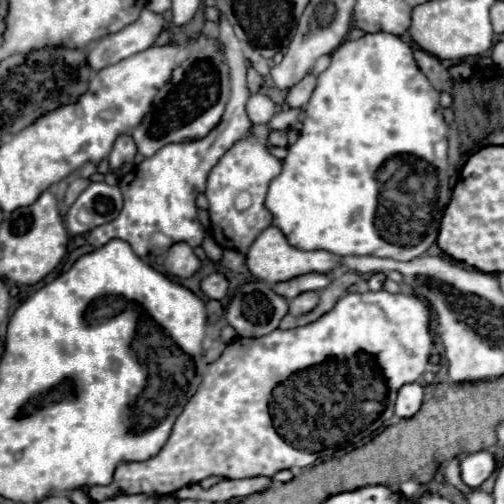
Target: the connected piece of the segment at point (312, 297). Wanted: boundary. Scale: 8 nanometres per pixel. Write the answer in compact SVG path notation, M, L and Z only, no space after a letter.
M303 292L301 296L297 296L289 302L289 312L293 316L303 316L303 314L311 312L317 304L319 304L319 292Z

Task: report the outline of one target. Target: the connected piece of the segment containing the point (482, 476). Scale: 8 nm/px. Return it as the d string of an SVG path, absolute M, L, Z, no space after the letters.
M489 452L469 454L461 462L461 478L469 488L479 488L495 470L495 458Z

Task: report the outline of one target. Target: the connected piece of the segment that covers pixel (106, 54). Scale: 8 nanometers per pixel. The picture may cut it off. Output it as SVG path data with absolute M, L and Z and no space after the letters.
M145 8L139 20L125 26L121 32L109 34L91 44L87 64L97 72L109 64L117 64L137 52L147 50L155 42L157 32L161 32L161 24L165 24L163 16Z

